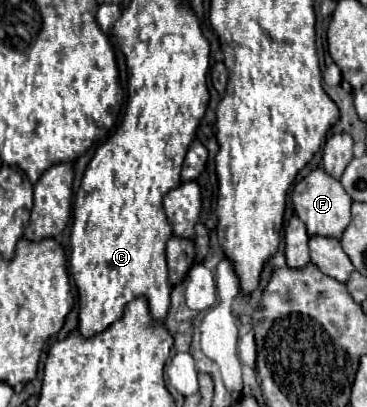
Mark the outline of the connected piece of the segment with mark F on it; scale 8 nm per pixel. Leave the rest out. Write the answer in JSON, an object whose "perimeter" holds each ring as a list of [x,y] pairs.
{"perimeter":[[[317,167],[307,173],[299,183],[295,183],[291,201],[295,207],[295,213],[305,223],[309,235],[323,235],[323,237],[335,237],[339,239],[349,225],[351,219],[351,199],[341,187],[337,179],[333,179],[323,167]]]}

